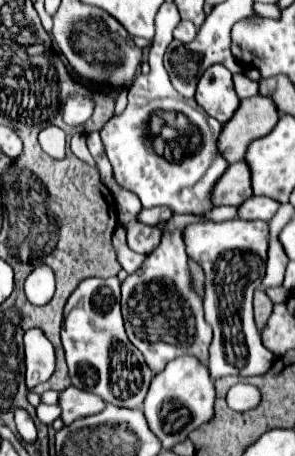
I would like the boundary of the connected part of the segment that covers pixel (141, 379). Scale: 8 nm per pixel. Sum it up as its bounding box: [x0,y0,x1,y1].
[61,278,153,408]

